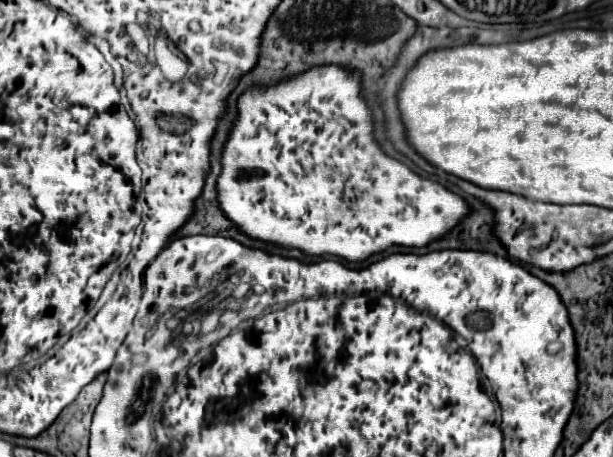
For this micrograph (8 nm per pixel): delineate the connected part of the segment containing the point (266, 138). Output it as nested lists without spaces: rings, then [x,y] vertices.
[[[314,67],[302,75],[296,75],[294,79],[286,79],[284,83],[278,83],[276,87],[268,89],[250,89],[238,99],[238,119],[230,133],[230,139],[224,149],[222,157],[222,175],[218,179],[218,203],[228,219],[232,219],[246,235],[262,241],[272,241],[282,247],[296,247],[308,255],[338,255],[348,261],[362,261],[368,259],[372,253],[384,251],[390,245],[404,245],[404,247],[424,247],[432,239],[442,237],[446,231],[450,231],[466,213],[468,207],[462,201],[462,197],[446,191],[442,185],[422,179],[416,173],[412,173],[402,163],[386,157],[378,145],[372,141],[372,121],[370,111],[360,97],[360,79],[358,75],[344,71],[340,67]]]

